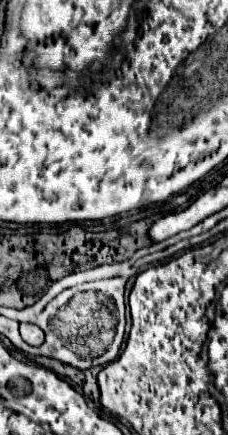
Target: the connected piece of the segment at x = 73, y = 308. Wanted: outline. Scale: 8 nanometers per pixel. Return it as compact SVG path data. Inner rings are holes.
M114 276L114 278L106 278L106 280L78 284L74 288L68 288L68 290L60 292L56 298L52 298L46 304L44 312L40 312L40 314L36 314L34 310L22 310L26 314L26 318L30 318L28 322L36 322L46 334L44 344L38 346L36 352L28 352L28 354L48 356L48 358L60 360L64 364L76 366L80 370L94 368L94 366L104 366L104 364L112 362L120 354L120 346L122 346L122 340L124 340L124 326L126 326L124 286L126 286L126 282L128 282L128 276Z

